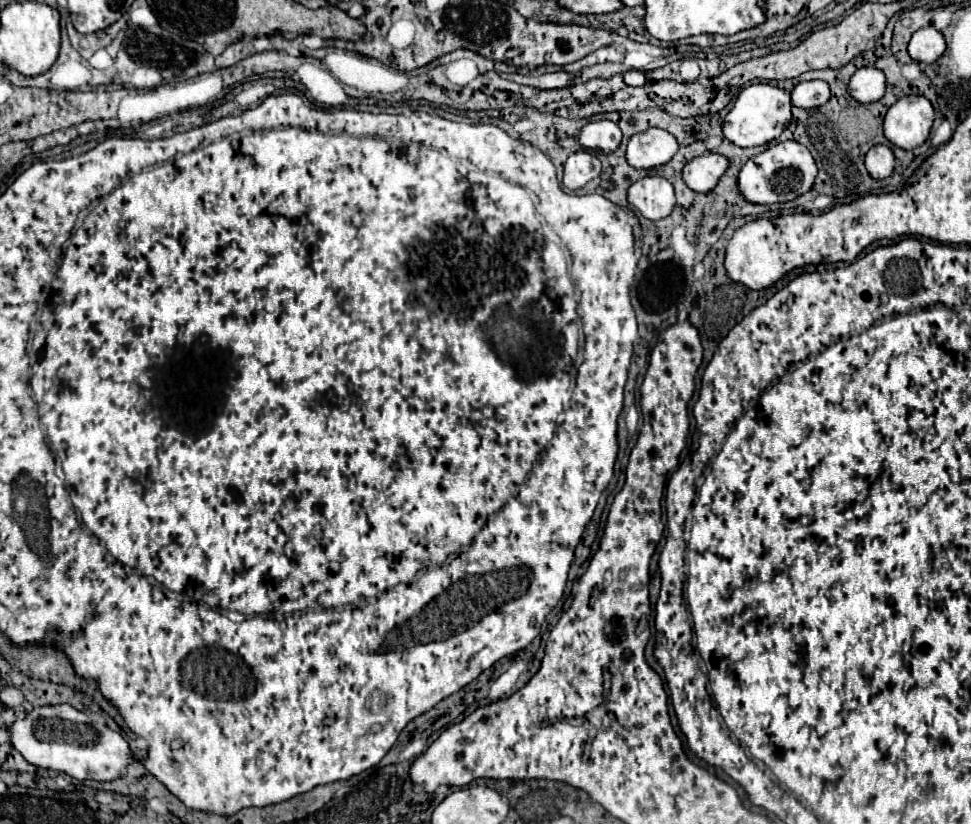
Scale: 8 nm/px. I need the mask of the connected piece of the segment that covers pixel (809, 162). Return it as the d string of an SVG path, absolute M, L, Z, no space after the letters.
M783 141L751 157L739 171L737 185L739 185L739 193L747 203L753 203L753 205L783 203L783 201L793 201L799 195L807 193L813 185L815 175L817 175L817 165L809 149L797 141Z

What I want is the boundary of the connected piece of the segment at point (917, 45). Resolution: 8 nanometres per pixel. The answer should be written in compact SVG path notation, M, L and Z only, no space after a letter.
M923 27L913 33L909 41L909 55L915 61L933 63L937 61L945 51L945 39L935 27Z

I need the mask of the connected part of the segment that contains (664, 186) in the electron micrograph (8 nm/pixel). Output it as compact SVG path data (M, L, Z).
M649 175L629 187L629 203L645 219L657 221L667 217L675 207L673 185L659 175Z

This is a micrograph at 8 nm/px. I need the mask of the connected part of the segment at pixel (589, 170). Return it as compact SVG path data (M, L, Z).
M577 151L565 161L563 185L571 191L585 187L589 181L601 175L601 161L589 151Z

